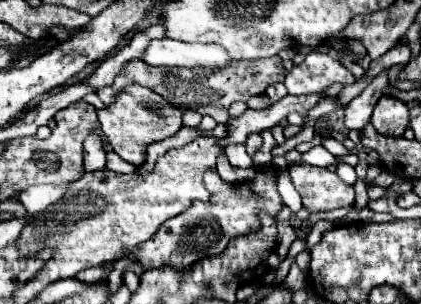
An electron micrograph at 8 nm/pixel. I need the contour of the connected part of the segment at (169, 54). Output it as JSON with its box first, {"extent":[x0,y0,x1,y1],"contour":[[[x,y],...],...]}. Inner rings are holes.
{"extent":[141,40,229,68],"contour":[[[153,40],[141,56],[149,66],[183,66],[183,68],[225,68],[229,64],[227,52],[217,44],[189,44],[179,40]]]}

